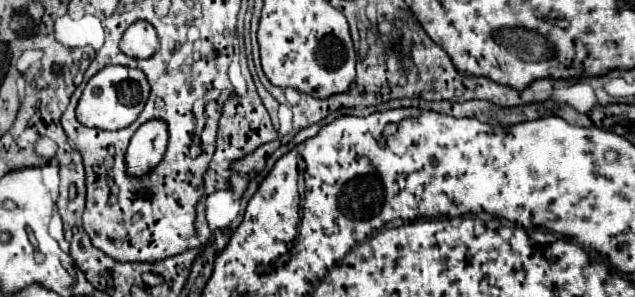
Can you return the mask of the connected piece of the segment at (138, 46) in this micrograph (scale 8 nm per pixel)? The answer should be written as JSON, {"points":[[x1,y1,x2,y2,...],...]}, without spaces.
{"points":[[137,20,135,24,131,24,119,42,119,48,133,58,149,58,157,50,157,46,159,46,157,32,145,20]]}

